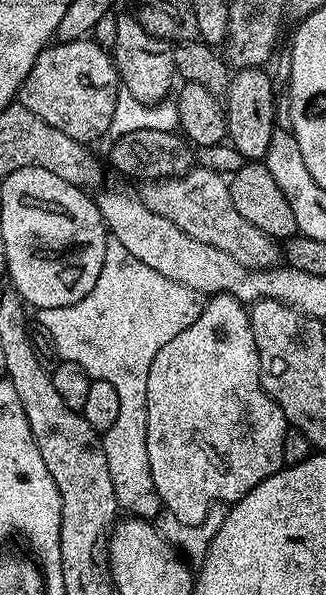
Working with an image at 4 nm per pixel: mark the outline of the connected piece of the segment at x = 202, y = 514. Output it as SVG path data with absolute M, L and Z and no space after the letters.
M212 294L203 303L203 312L173 341L165 341L165 345L157 351L153 357L153 365L149 365L149 381L147 382L147 452L149 453L149 469L153 477L155 492L159 495L160 504L173 517L181 521L185 526L198 528L199 523L207 519L214 503L227 503L234 505L244 499L248 493L261 481L265 481L273 473L283 470L283 446L285 445L285 433L289 430L287 419L283 416L283 410L263 392L263 385L259 382L259 354L257 345L253 341L253 329L251 328L251 316L248 308L239 300L228 294Z

